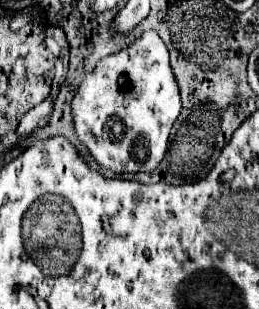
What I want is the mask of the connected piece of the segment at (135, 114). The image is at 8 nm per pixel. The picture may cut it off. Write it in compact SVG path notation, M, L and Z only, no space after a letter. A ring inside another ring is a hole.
M145 31L121 51L101 59L73 99L79 139L99 165L115 173L153 171L165 157L169 133L179 111L181 99L169 65L169 51L155 31Z

